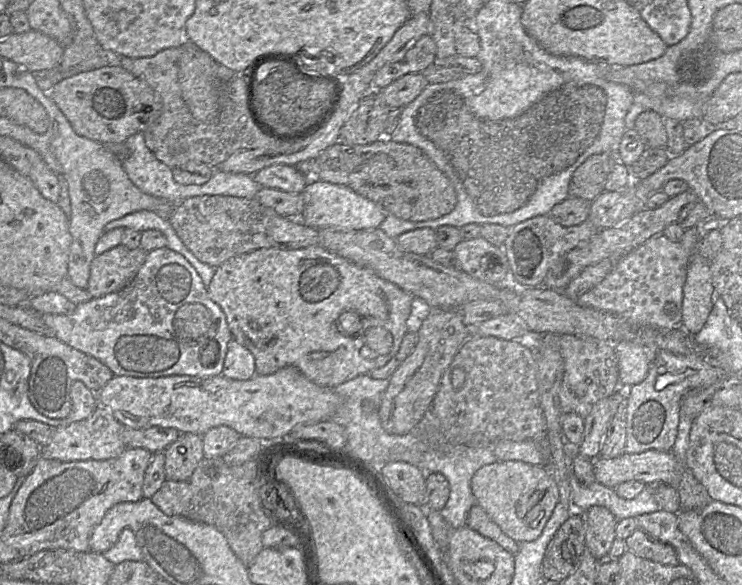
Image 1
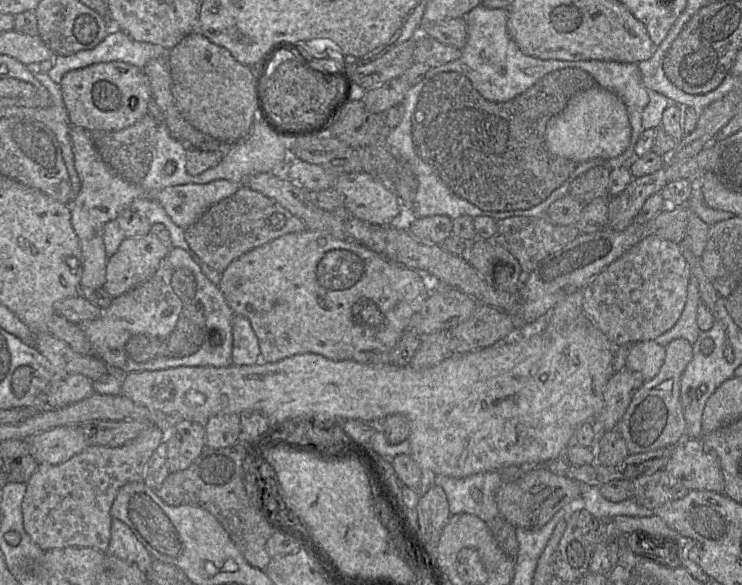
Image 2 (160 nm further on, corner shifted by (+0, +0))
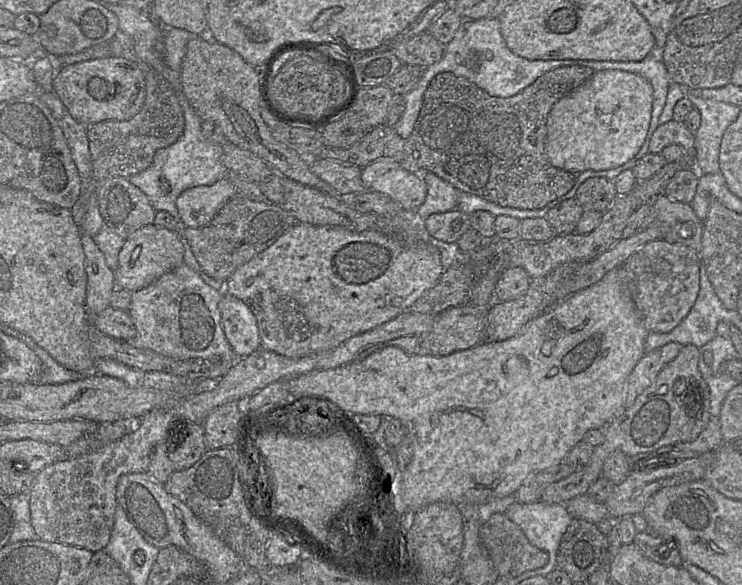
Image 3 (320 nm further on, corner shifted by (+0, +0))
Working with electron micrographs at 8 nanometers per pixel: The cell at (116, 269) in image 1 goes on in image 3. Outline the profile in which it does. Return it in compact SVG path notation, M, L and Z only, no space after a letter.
M150 224L134 232L125 240L119 253L115 272L116 288L132 292L143 289L167 271L184 263L185 243L178 231Z

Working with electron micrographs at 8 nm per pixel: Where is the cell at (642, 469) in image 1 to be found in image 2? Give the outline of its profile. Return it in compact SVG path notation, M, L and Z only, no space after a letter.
M684 439L676 445L664 471L689 491L723 493L725 484L720 462L704 450L700 439Z

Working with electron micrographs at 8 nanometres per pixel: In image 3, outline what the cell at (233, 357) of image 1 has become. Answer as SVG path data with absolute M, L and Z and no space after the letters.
M223 292L218 308L223 332L237 358L261 349L256 318L244 302Z

